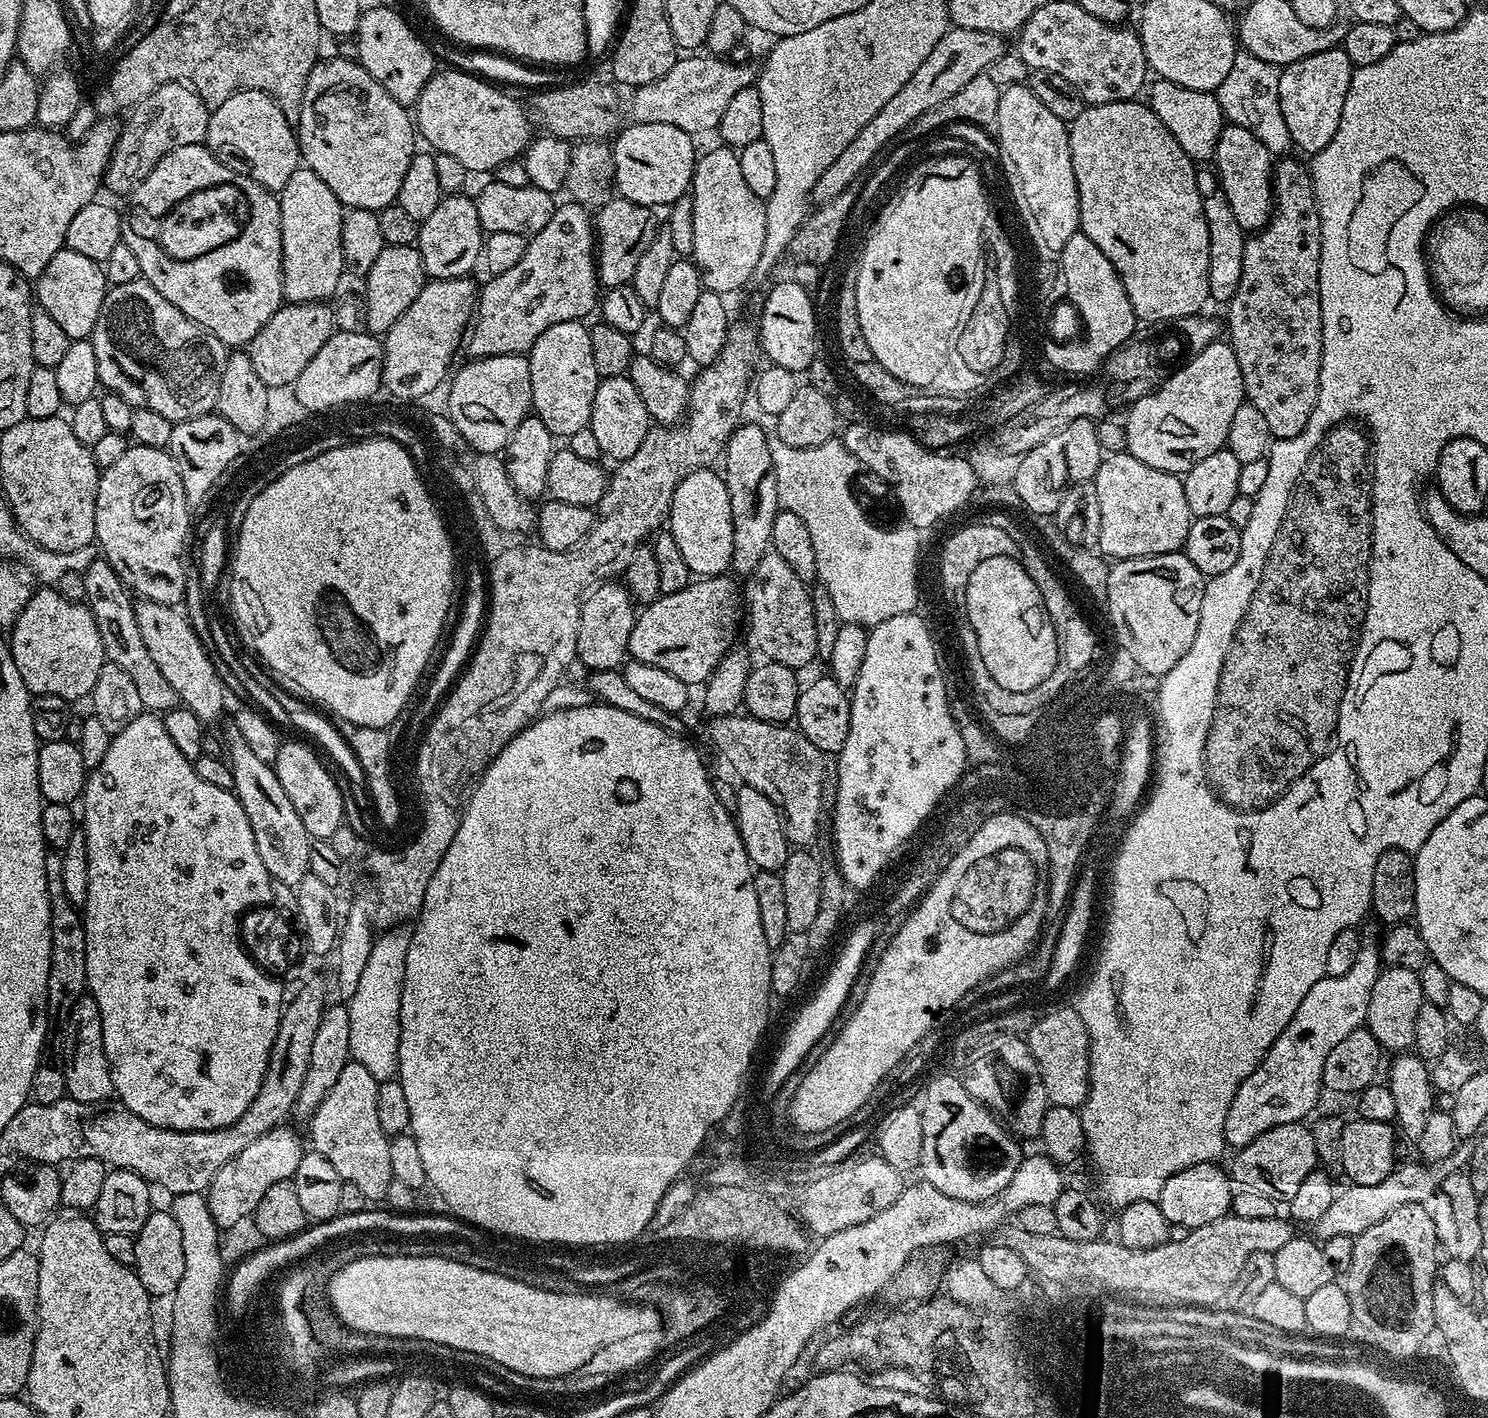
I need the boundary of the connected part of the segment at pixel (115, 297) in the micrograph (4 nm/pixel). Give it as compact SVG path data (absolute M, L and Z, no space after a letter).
M141 278L109 287L90 339L98 358L100 384L115 396L121 396L133 408L149 408L173 422L206 416L215 409L229 349L213 332L186 318L174 302L166 302L148 280Z

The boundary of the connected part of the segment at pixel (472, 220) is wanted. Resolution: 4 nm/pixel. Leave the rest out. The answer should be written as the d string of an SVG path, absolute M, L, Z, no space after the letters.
M448 194L438 202L434 214L420 221L420 233L414 247L420 252L422 266L431 279L445 280L468 276L482 256L486 233L478 222L475 199L468 194Z

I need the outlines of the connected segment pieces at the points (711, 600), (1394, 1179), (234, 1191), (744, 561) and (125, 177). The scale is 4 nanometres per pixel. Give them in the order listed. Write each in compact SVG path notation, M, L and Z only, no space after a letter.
M728 574L700 578L674 594L661 594L654 603L643 605L634 622L634 630L630 630L628 656L650 666L658 666L658 670L674 674L674 678L689 686L703 685L722 662L723 656L737 643L736 631L740 628L740 622L742 626L742 592L736 589L735 582Z
M1468 1142L1457 1143L1452 1156L1445 1160L1433 1162L1415 1162L1416 1164L1397 1163L1382 1182L1374 1182L1374 1186L1362 1186L1361 1184L1349 1183L1348 1188L1341 1187L1337 1191L1334 1202L1326 1209L1326 1214L1314 1226L1314 1232L1321 1241L1339 1236L1351 1236L1353 1238L1362 1235L1374 1222L1382 1222L1390 1210L1398 1210L1398 1206L1407 1204L1424 1204L1432 1195L1440 1192L1442 1182L1450 1174L1467 1169L1468 1162L1472 1158L1472 1144Z
M281 1126L262 1134L251 1146L246 1146L238 1158L226 1162L222 1170L212 1180L206 1190L208 1209L212 1220L221 1229L227 1230L244 1219L251 1217L256 1211L258 1202L262 1202L262 1194L274 1186L274 1182L291 1180L296 1175L298 1164L302 1162L306 1148L300 1145L300 1136L289 1126Z
M744 422L733 430L724 448L722 475L730 494L730 518L734 522L731 571L737 577L750 577L754 566L758 566L758 562L762 562L762 558L770 551L774 518L782 511L775 470L771 464L769 437L769 433L764 433L758 425Z
M167 84L158 86L150 98L138 102L127 113L128 121L119 129L116 145L112 147L112 157L104 171L104 184L112 192L130 194L178 146L204 144L208 139L208 118L210 109L194 89L187 84Z

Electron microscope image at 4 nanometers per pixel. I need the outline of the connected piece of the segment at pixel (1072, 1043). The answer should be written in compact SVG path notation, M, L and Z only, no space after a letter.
M1075 1007L1056 1008L1032 1021L1028 1031L1028 1049L1038 1062L1042 1086L1046 1086L1048 1103L1054 1107L1079 1109L1088 1097L1088 1035Z

